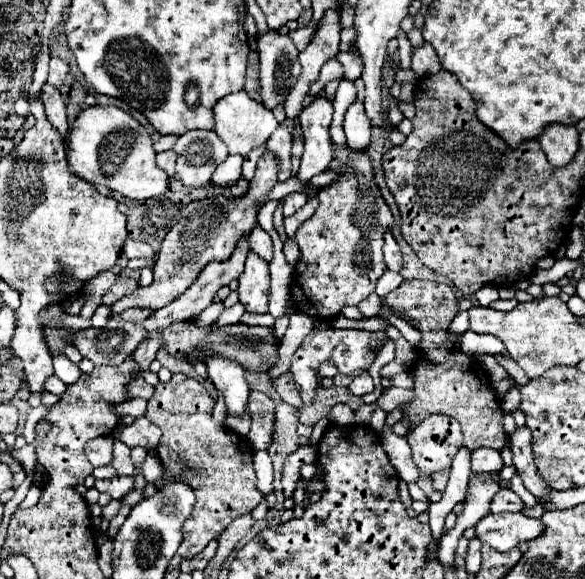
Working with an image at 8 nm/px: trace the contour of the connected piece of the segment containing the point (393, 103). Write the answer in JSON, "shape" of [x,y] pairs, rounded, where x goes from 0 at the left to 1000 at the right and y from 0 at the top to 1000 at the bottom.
{"shape":[[[665,166],[662,176],[665,176],[665,183],[662,183],[662,190],[665,190],[665,207],[668,207],[672,218],[682,218],[682,211],[689,207],[689,197],[685,197],[685,190],[679,187],[679,173],[675,173],[672,166]]]}

